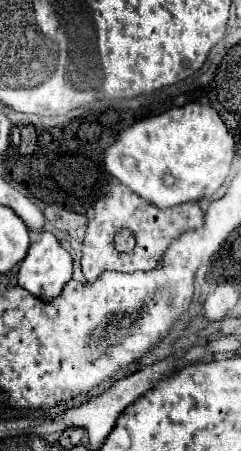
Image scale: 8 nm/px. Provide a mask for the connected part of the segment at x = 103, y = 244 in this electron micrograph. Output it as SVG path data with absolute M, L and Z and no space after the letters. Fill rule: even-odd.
M110 183L104 187L104 193L98 197L94 203L94 217L88 223L88 231L82 243L82 271L88 283L96 281L104 271L124 271L124 273L134 273L134 271L150 271L162 265L164 253L168 245L180 237L182 233L190 229L198 229L204 225L204 213L198 205L198 201L160 209L152 205L150 201L142 199L140 195L128 191L128 187L120 183ZM120 227L128 227L136 235L136 247L130 253L118 253L114 249L114 231Z

